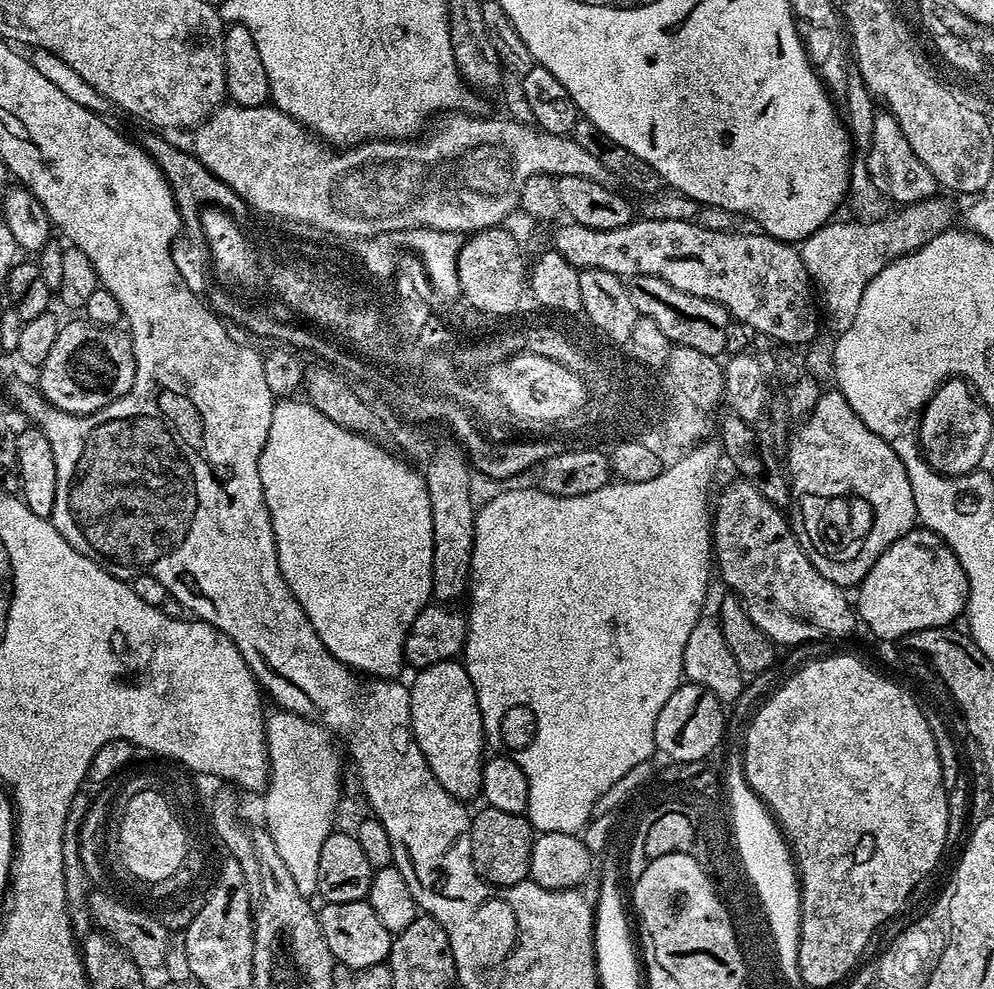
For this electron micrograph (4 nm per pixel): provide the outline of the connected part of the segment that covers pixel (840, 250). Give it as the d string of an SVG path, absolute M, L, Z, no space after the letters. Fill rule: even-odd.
M937 194L922 202L903 205L896 210L896 214L890 216L886 214L868 221L856 220L860 222L834 220L801 243L801 260L817 290L823 317L826 316L833 333L844 332L852 325L858 314L862 294L873 277L897 257L913 251L915 243L908 242L908 239L930 238L953 227L952 222L956 216L953 200L955 199L951 195Z

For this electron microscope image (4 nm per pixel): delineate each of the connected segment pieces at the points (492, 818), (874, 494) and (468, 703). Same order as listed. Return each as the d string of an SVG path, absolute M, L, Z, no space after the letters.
M489 806L482 808L480 813L472 816L470 830L474 870L487 884L494 884L497 888L512 888L516 884L525 883L529 879L530 854L534 839L534 829L527 815L507 813Z
M821 391L813 412L805 417L788 444L786 472L792 492L790 527L818 574L841 586L856 586L895 540L912 531L918 520L916 490L910 486L902 458L850 410L850 402L846 402L841 392L831 391Z
M455 659L443 660L429 668L419 669L415 673L416 681L410 684L410 714L412 715L412 733L416 735L418 746L438 782L455 800L471 802L475 796L481 795L483 786L483 770L486 761L486 733L482 714L478 706L476 691L472 679L463 663Z

